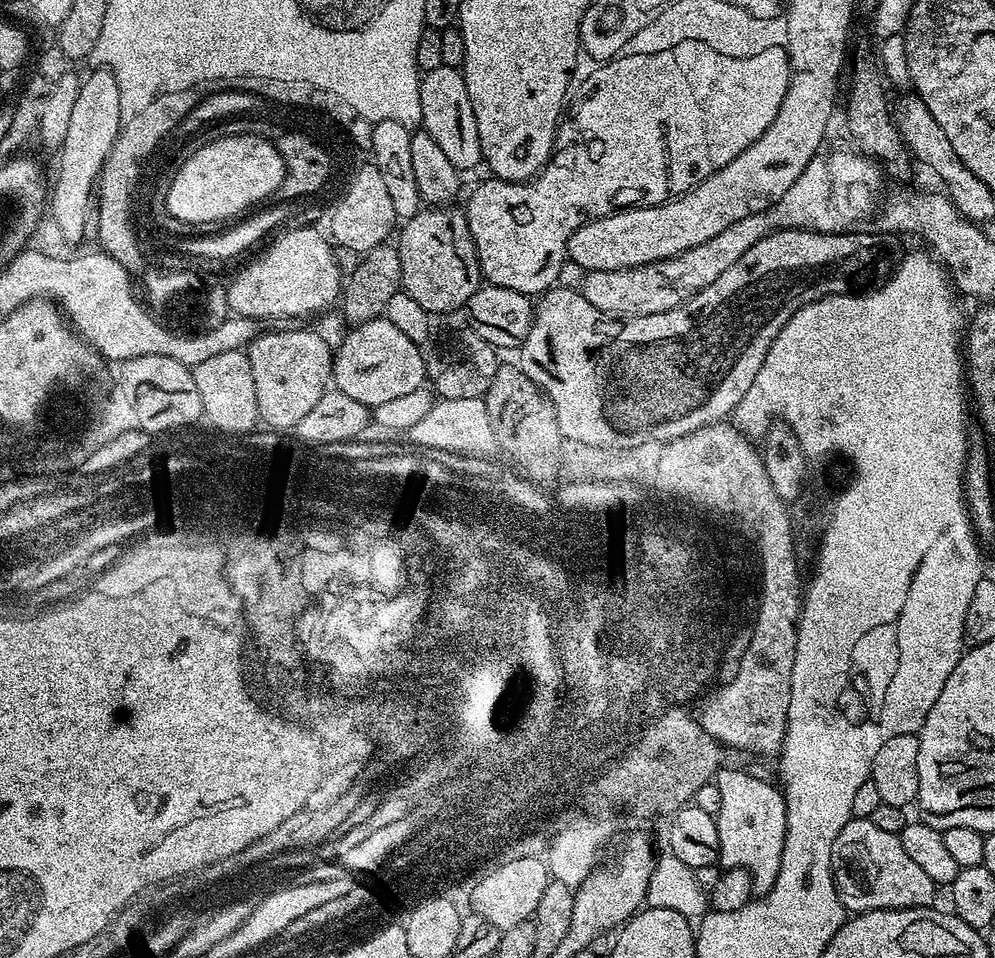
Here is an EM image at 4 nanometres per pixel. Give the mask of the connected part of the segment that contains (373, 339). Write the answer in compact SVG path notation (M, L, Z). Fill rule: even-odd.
M377 318L355 325L351 331L340 348L338 344L332 358L330 380L335 391L350 394L354 402L375 406L425 387L425 353L421 345L410 342L402 330L390 326L386 319Z

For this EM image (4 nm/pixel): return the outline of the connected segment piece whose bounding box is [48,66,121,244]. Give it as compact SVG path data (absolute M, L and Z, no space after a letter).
M103 66L96 67L88 76L81 81L78 99L74 102L73 113L70 114L69 125L66 128L66 137L58 149L58 170L56 172L56 180L53 179L49 199L48 212L52 214L52 218L61 234L68 242L74 244L80 241L84 236L86 228L86 214L90 212L92 195L96 181L99 179L101 166L105 162L109 151L118 136L119 126L121 122L120 112L120 92L118 90L117 79L114 78L113 72Z

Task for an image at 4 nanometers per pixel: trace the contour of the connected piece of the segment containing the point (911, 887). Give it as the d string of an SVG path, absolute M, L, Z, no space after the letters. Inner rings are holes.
M871 818L848 820L842 834L834 838L832 877L836 893L852 914L883 908L927 908L938 892L936 883L907 856L899 835L874 826Z

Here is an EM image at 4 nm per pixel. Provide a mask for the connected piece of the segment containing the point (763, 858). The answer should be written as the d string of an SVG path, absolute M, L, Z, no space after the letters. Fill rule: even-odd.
M721 767L716 772L714 783L722 794L722 807L716 815L718 826L718 846L720 847L720 864L724 868L741 868L750 874L752 891L757 897L767 896L778 878L782 866L782 848L786 842L786 802L783 791L775 783L763 780L760 776L751 776L740 768Z

